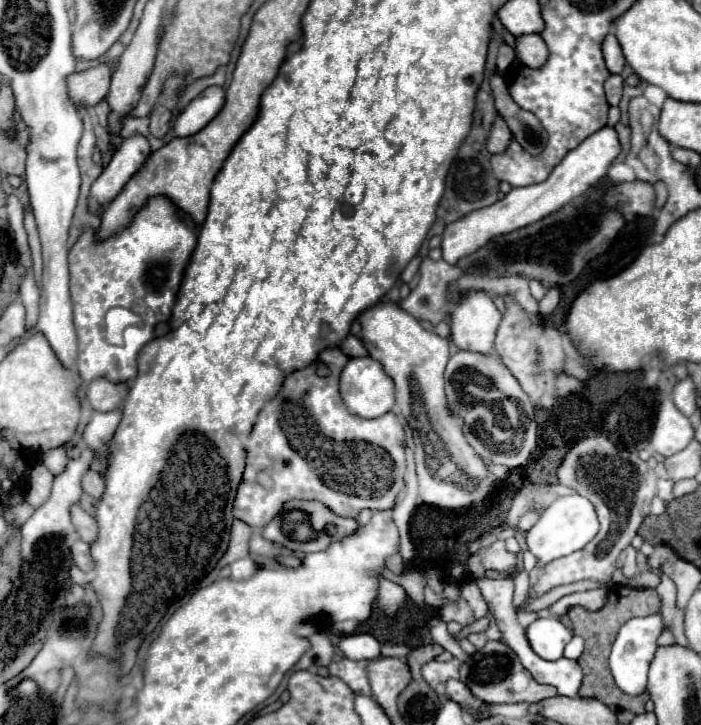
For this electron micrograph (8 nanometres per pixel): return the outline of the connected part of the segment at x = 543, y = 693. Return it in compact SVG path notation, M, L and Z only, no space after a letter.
M492 641L484 649L470 655L460 669L460 681L464 681L474 697L482 699L484 703L538 703L546 697L554 697L556 687L542 685L534 681L534 677L522 667L516 653L508 645L502 645L502 641Z

